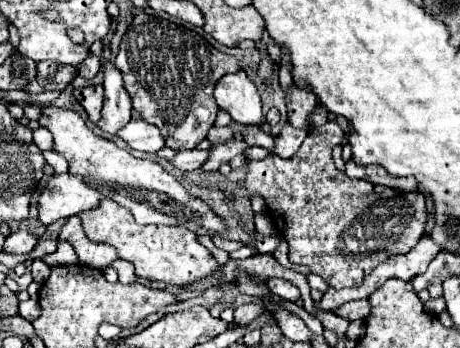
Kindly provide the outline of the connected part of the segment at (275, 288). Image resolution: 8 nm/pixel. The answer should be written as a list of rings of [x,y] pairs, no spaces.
[[[271,278],[267,284],[269,284],[271,292],[273,292],[273,294],[277,294],[277,296],[281,296],[283,300],[289,300],[289,302],[299,300],[299,288],[297,288],[297,286],[293,286],[291,282],[281,280],[281,278]]]

